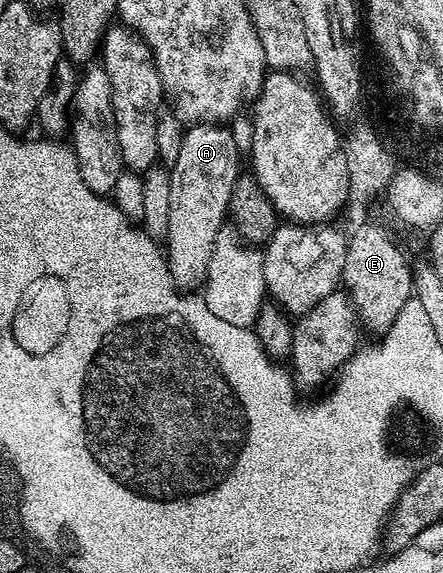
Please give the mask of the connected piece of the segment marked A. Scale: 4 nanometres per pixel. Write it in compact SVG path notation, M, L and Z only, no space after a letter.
M195 124L184 129L178 158L171 165L169 172L167 185L169 209L165 212L165 228L169 231L169 248L167 244L169 275L173 277L174 284L182 289L192 289L189 288L192 284L200 285L207 274L211 262L211 250L215 250L217 235L222 232L226 223L229 199L239 175L237 159L239 153L228 127L221 124Z

